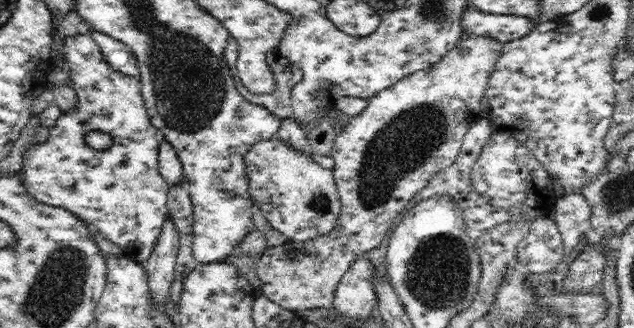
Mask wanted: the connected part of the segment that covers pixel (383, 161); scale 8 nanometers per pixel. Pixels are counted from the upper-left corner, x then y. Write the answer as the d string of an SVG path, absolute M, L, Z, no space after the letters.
M466 33L460 37L457 47L454 47L446 56L441 58L435 65L432 65L428 69L422 69L421 71L412 73L410 76L404 77L401 81L398 81L395 85L382 89L376 95L369 97L367 100L367 107L356 117L349 118L348 124L346 124L336 136L335 142L331 149L331 156L335 161L333 167L333 177L335 185L341 203L340 217L338 222L334 225L334 229L326 235L320 235L313 239L306 239L306 241L294 241L289 240L282 245L276 247L267 247L259 260L257 261L257 276L261 281L260 288L263 294L271 299L276 305L283 307L284 309L292 310L293 312L302 311L304 309L312 309L314 307L332 307L334 301L334 292L337 288L338 282L342 279L342 276L346 273L346 270L350 267L350 264L360 255L365 255L370 249L378 247L382 240L385 239L390 225L394 223L394 217L398 213L403 213L414 200L422 189L426 188L426 185L435 177L434 175L442 173L443 169L446 169L449 165L454 163L454 160L458 157L461 150L461 143L464 136L468 133L468 130L472 128L482 118L482 100L485 97L486 87L488 87L488 81L490 81L490 75L494 73L494 67L496 67L496 61L500 59L502 55L502 45L500 45L497 39L493 37L484 37L483 35L468 36Z

